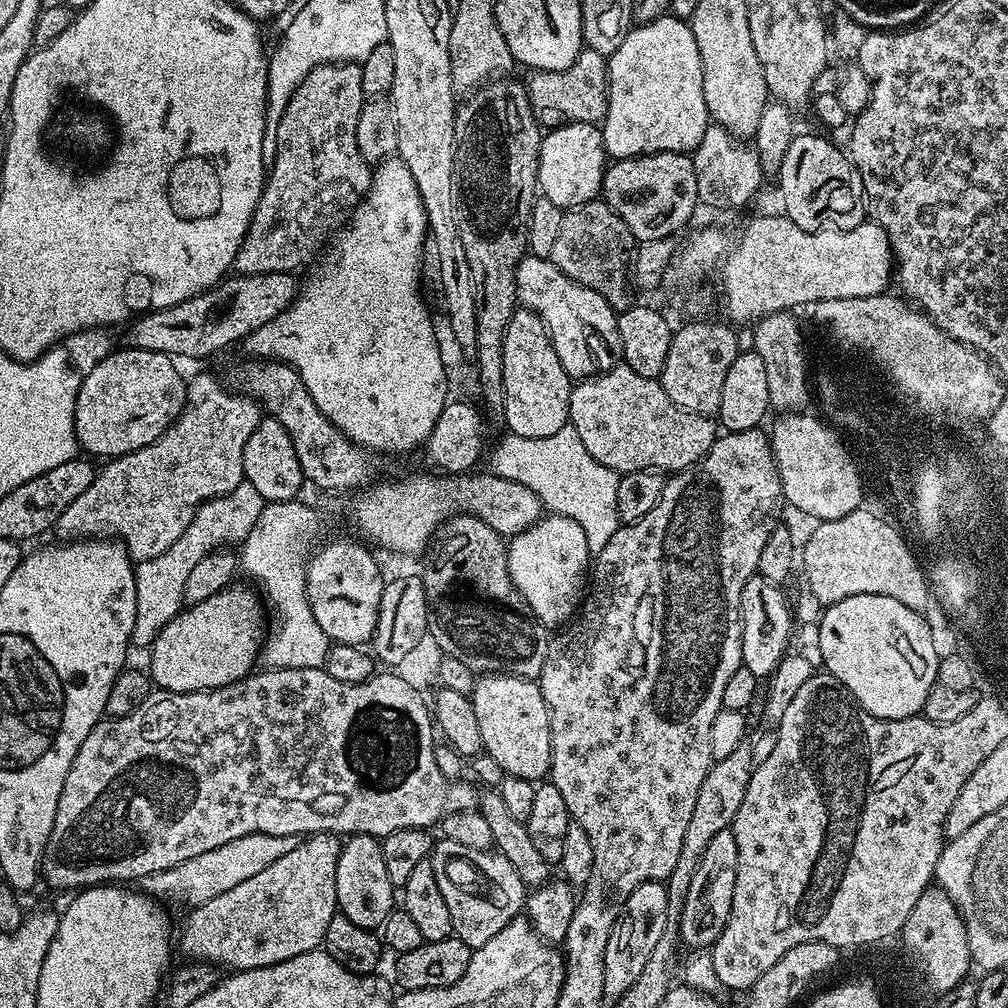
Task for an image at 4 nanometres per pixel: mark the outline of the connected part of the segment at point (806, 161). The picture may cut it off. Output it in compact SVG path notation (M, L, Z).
M793 135L790 150L786 150L786 158L782 158L778 183L780 183L780 200L784 203L783 215L792 220L794 226L807 232L821 232L823 228L850 230L854 226L865 223L866 209L862 178L851 159L841 149L840 152L824 136Z

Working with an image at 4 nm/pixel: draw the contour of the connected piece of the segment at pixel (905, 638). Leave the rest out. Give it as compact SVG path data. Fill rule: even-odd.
M858 594L854 598L842 598L842 602L827 605L824 617L819 617L822 648L822 668L829 672L847 690L849 696L865 708L871 716L883 720L901 720L907 716L919 716L924 711L926 694L937 683L936 667L941 656L934 650L934 638L930 638L930 626L910 606L882 594Z

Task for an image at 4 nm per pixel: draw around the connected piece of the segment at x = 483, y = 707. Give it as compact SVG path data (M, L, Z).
M484 674L477 679L471 697L484 751L497 760L507 775L533 782L543 781L552 767L552 751L548 707L540 693L539 683L526 676Z

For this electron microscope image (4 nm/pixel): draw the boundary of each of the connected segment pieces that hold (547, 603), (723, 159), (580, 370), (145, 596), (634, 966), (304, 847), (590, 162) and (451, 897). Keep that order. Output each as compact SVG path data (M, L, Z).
M545 515L507 541L508 569L525 604L545 626L564 626L575 617L586 592L590 553L582 526L565 516Z
M717 124L708 126L702 142L693 149L692 165L698 181L699 201L720 210L734 210L746 205L757 192L761 182L764 182L761 162L755 149Z
M526 254L516 267L516 298L523 307L530 308L542 318L546 330L550 334L550 342L558 354L558 362L562 362L562 370L576 382L589 379L597 371L599 364L611 365L621 359L620 339L618 338L617 309L612 308L598 290L590 290L590 286L582 286L574 282L550 258Z
M244 481L230 494L200 505L190 526L186 526L186 534L182 534L182 538L178 538L178 542L174 542L170 550L158 554L158 558L144 560L135 565L136 609L132 631L132 644L135 647L147 649L156 641L160 631L185 607L186 577L194 571L194 566L198 566L198 562L202 562L206 554L243 542L253 529L265 503L258 490Z
M659 880L642 882L642 886L626 898L626 906L622 906L620 917L614 922L614 930L610 930L610 942L606 942L605 1001L619 1000L630 986L634 986L634 982L638 982L646 962L650 962L650 954L654 954L654 946L658 946L658 938L662 938L667 901L666 887Z
M320 832L316 836L309 836L301 839L299 844L285 854L282 858L275 859L266 869L259 871L252 878L248 878L244 882L239 882L238 886L231 887L224 894L219 894L216 898L211 898L210 902L191 909L187 913L188 916L184 920L184 925L178 928L178 952L180 952L192 962L203 962L206 964L214 964L224 970L235 970L245 972L246 970L254 970L262 966L274 966L278 962L286 962L290 958L298 958L298 954L306 954L310 950L321 947L326 938L326 926L330 926L330 918L334 918L338 914L336 906L336 871L338 870L338 854L340 853L340 845L342 843L339 835L331 832Z
M564 122L553 132L545 131L538 158L538 192L543 199L562 209L576 208L597 199L604 186L606 153L604 133L595 124Z
M440 838L435 841L430 859L434 866L434 878L438 878L438 890L442 890L442 898L450 910L452 931L462 942L466 942L468 948L475 950L486 946L486 942L490 942L490 938L494 938L498 930L502 930L510 921L521 915L526 899L526 885L522 878L518 878L518 870L514 870L514 866L510 866L510 862L506 862L500 852L469 850L458 842Z

